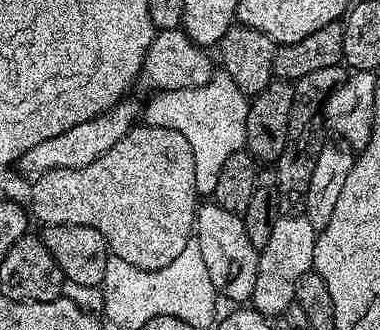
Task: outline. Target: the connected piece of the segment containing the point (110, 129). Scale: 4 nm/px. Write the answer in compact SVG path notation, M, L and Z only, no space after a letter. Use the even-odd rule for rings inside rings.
M119 103L113 109L96 115L84 123L76 123L76 127L68 127L64 135L56 135L52 139L44 139L44 143L36 143L32 151L26 151L16 162L16 169L27 178L33 179L53 169L79 169L88 167L88 163L96 163L104 151L112 151L120 139L135 124L134 109L127 103ZM27 173L27 174L26 174Z

